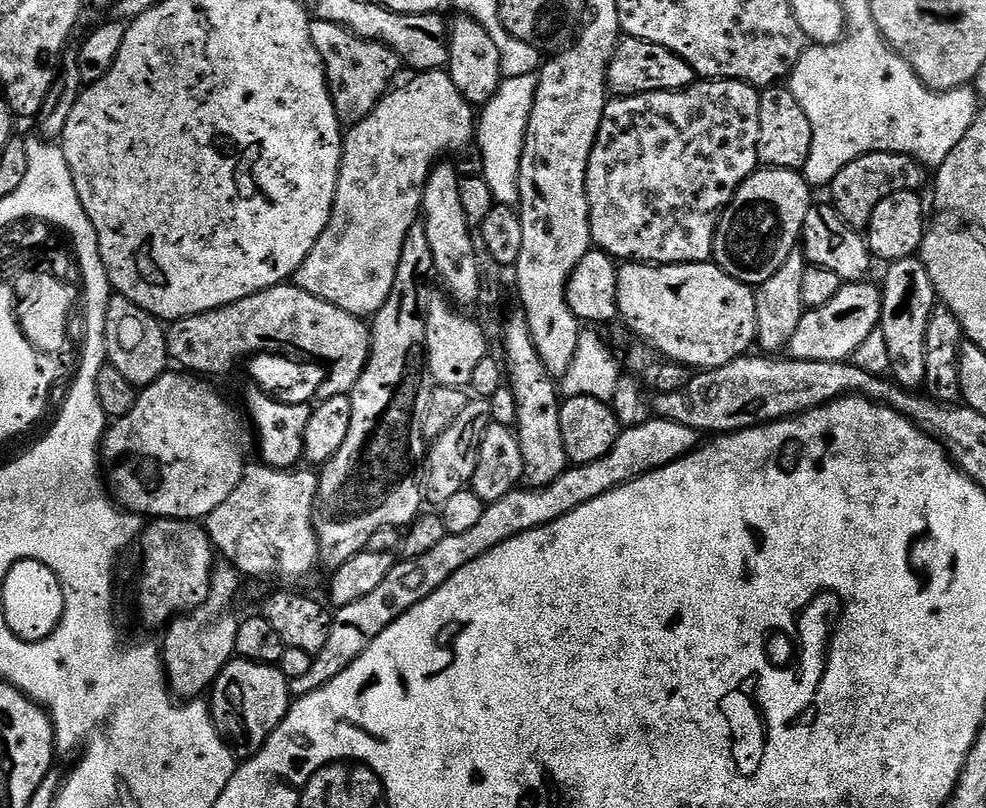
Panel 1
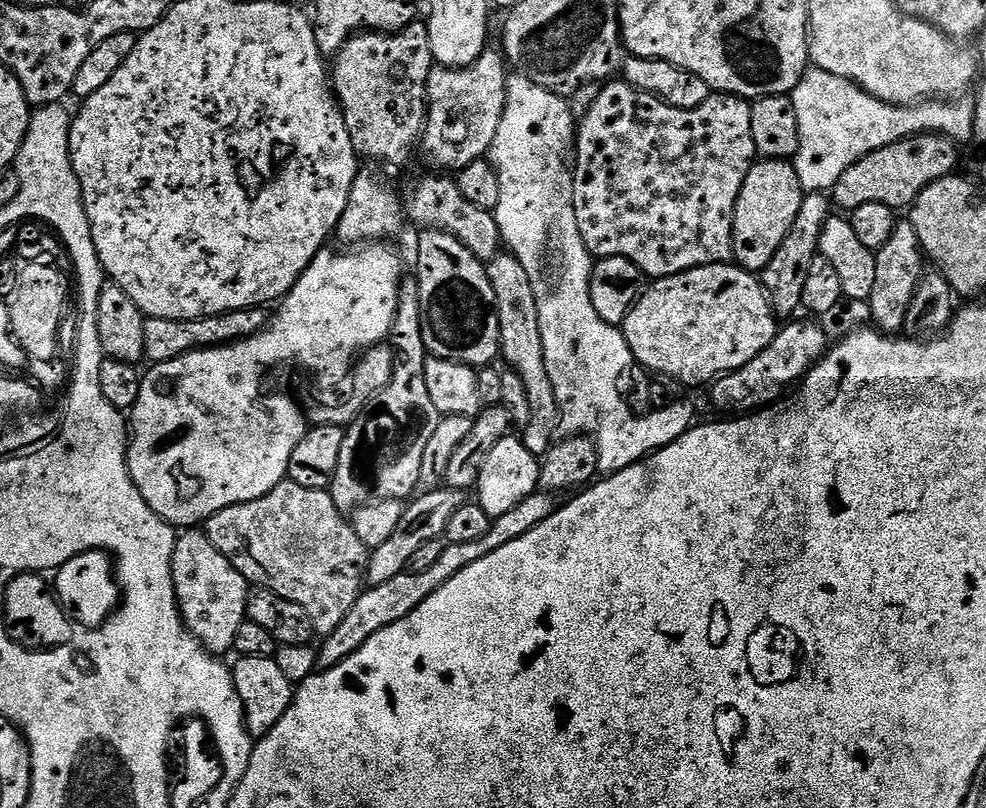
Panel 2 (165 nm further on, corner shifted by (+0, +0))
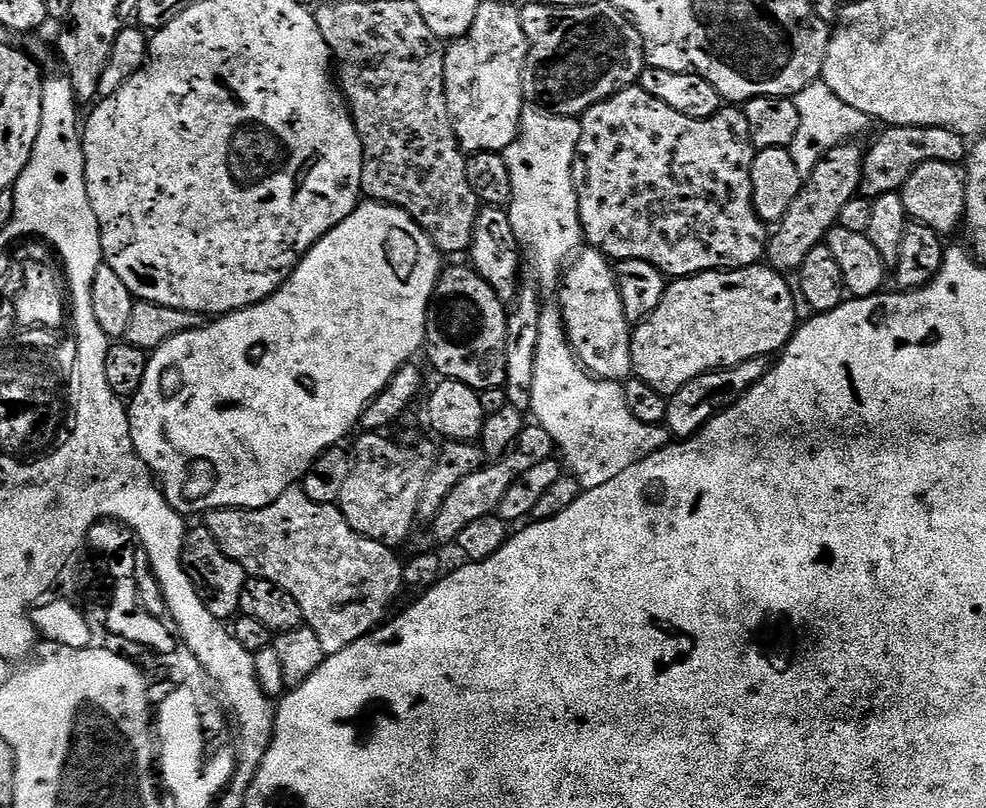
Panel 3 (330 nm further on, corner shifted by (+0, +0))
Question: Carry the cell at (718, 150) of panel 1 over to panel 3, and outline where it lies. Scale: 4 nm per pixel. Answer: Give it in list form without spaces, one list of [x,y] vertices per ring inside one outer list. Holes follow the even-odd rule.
[[[638,86],[624,88],[610,98],[590,106],[584,115],[579,117],[580,137],[574,154],[572,177],[574,190],[578,194],[580,207],[580,221],[589,249],[601,252],[609,261],[641,260],[650,262],[658,271],[668,278],[681,276],[696,276],[699,272],[722,272],[734,268],[749,268],[752,264],[759,264],[765,259],[768,250],[770,235],[765,221],[756,213],[752,201],[752,163],[757,154],[757,149],[752,145],[750,126],[746,123],[746,114],[736,106],[724,106],[710,118],[686,118],[686,114],[678,114],[678,110],[666,106],[666,102],[658,102],[654,94],[646,94]]]

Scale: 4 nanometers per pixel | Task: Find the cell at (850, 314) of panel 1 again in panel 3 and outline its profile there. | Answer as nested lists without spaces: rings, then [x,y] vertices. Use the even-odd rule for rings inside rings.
[[[764,358],[747,360],[733,368],[718,368],[715,372],[707,372],[686,382],[668,396],[668,409],[664,424],[669,433],[676,438],[695,436],[717,412],[731,408],[740,396],[752,389],[765,376],[769,367],[769,361]]]

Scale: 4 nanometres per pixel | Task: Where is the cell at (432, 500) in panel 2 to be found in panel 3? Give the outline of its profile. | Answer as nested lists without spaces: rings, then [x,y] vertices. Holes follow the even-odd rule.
[[[525,423],[522,434],[518,434],[518,438],[514,438],[514,442],[508,447],[506,454],[495,457],[494,462],[485,463],[483,468],[470,474],[470,478],[466,478],[452,491],[452,495],[440,509],[440,515],[430,524],[437,542],[444,544],[447,540],[448,543],[455,541],[456,536],[462,534],[462,530],[466,530],[466,526],[470,526],[470,522],[493,515],[496,507],[502,502],[506,490],[510,490],[510,486],[514,486],[514,482],[518,482],[518,478],[522,478],[522,474],[526,474],[526,470],[530,470],[530,466],[551,460],[553,456],[554,445],[550,434],[546,434],[546,430],[542,430],[540,424]]]

